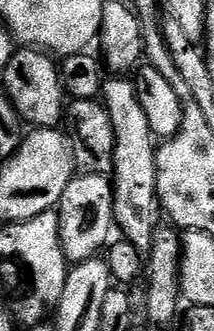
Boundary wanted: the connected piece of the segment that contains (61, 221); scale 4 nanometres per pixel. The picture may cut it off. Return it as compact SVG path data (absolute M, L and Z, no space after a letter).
M74 174L67 189L63 189L63 197L55 210L57 232L61 238L63 253L70 264L76 265L88 259L96 259L110 246L109 234L115 231L113 218L115 197L113 196L113 180L109 175Z

